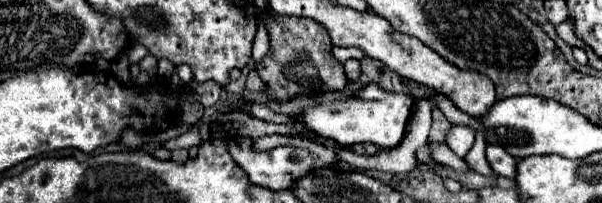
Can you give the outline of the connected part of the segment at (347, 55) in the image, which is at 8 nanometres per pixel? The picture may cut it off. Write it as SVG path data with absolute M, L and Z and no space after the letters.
M332 47L332 55L334 59L338 59L340 63L344 63L346 59L362 59L362 51L354 49L354 47Z

